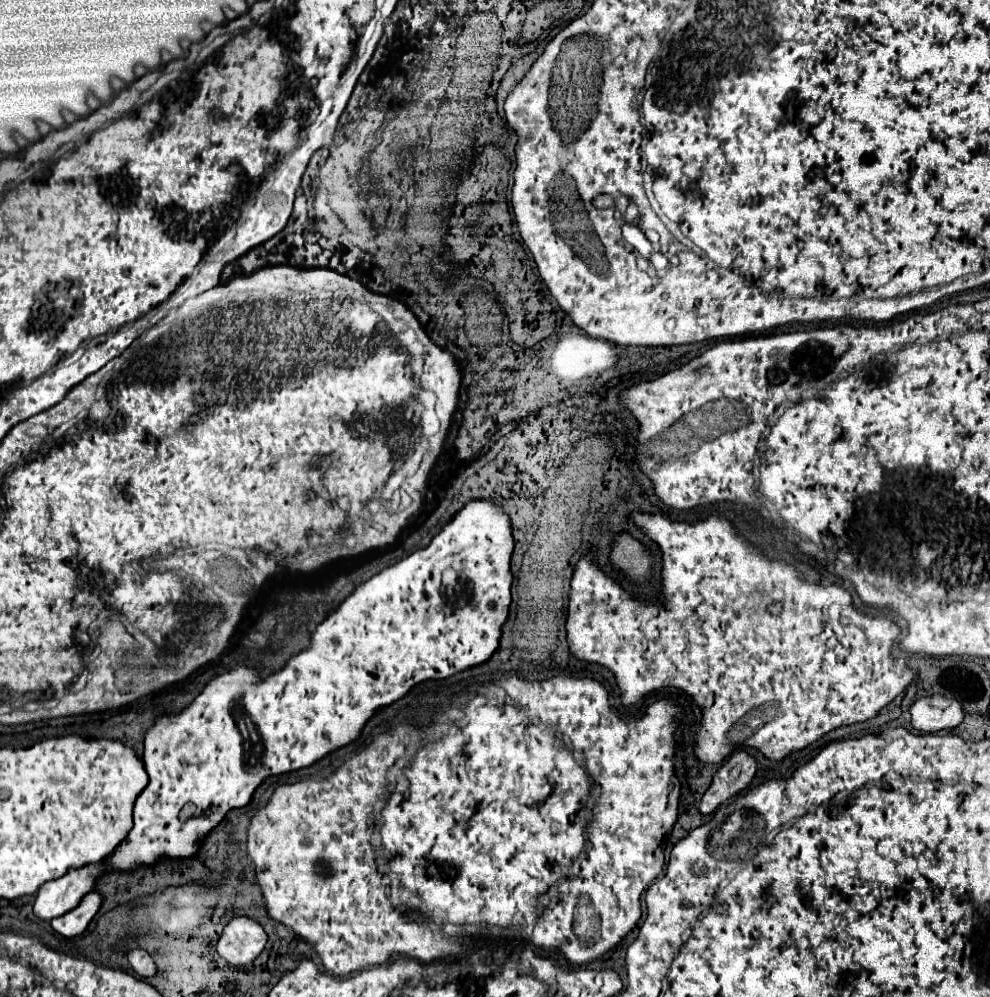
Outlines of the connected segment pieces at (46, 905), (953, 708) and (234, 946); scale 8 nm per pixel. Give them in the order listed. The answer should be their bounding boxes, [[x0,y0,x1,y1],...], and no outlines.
[[35,864,103,920],[911,698,965,732],[217,916,267,966]]

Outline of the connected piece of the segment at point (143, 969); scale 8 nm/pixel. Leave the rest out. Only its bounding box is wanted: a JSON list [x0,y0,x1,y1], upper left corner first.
[127,948,155,978]

